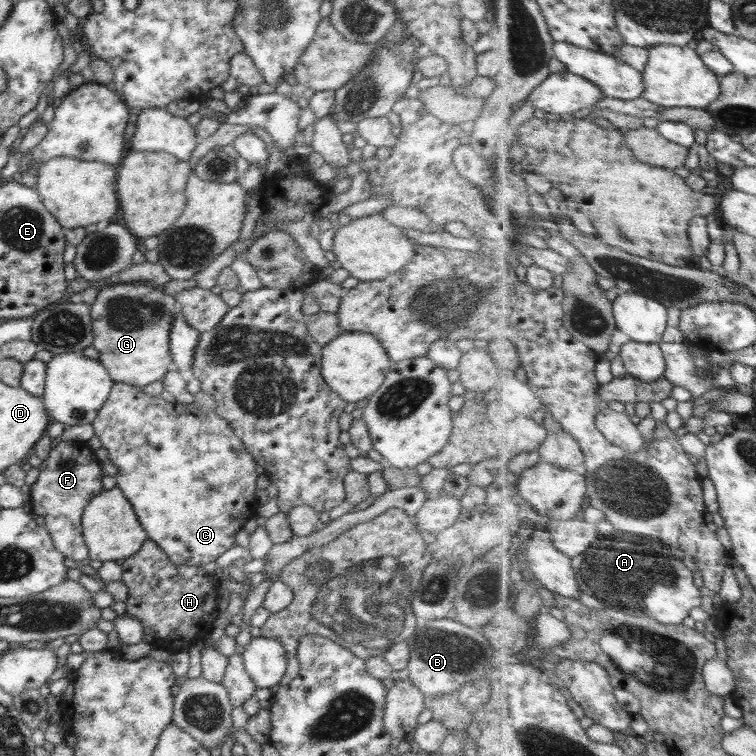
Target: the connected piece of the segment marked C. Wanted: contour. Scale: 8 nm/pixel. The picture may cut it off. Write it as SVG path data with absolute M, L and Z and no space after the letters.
M116 382L112 385L106 402L98 411L98 415L91 423L91 426L94 428L95 436L100 439L102 447L108 451L110 461L118 468L118 473L115 476L116 487L130 502L139 523L147 532L148 539L153 540L165 552L173 564L201 567L216 561L223 552L232 547L232 544L235 542L235 532L250 518L256 517L256 510L259 508L259 501L255 496L256 483L258 476L260 476L258 464L254 461L254 457L248 453L248 449L242 445L240 438L234 435L234 431L232 431L228 422L216 414L214 409L205 409L192 402L192 400L186 402L182 398L179 398L174 403L168 402L162 399L161 395L151 396L148 393L144 393L143 387Z

